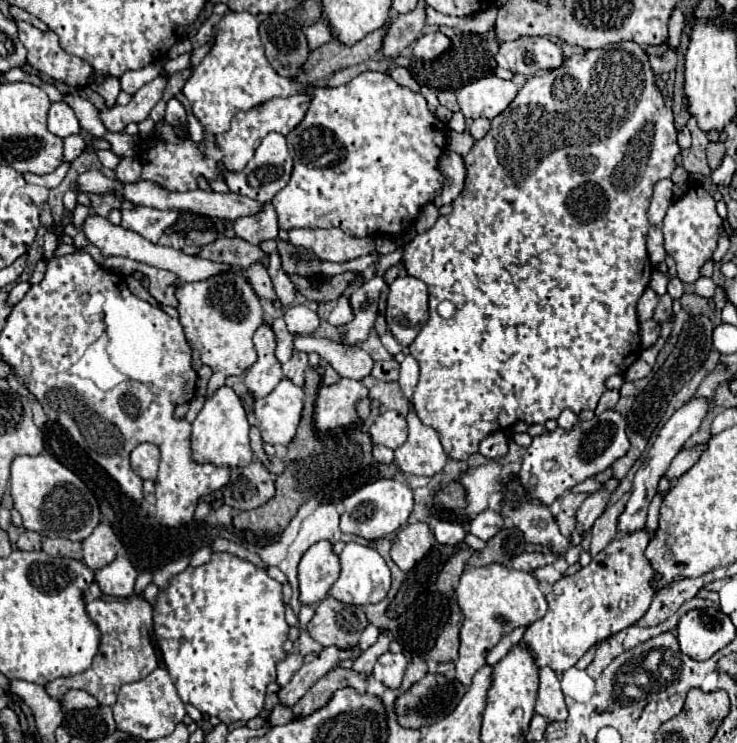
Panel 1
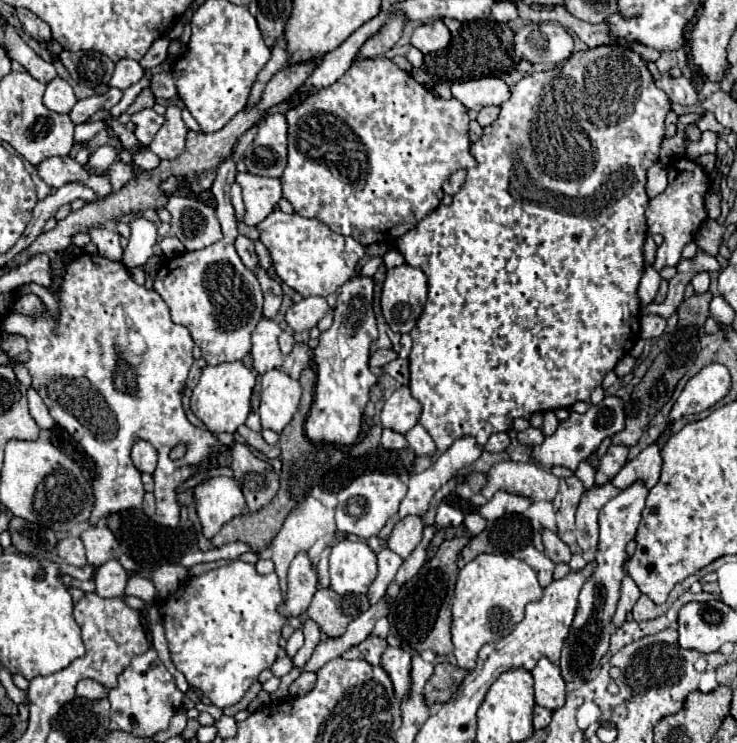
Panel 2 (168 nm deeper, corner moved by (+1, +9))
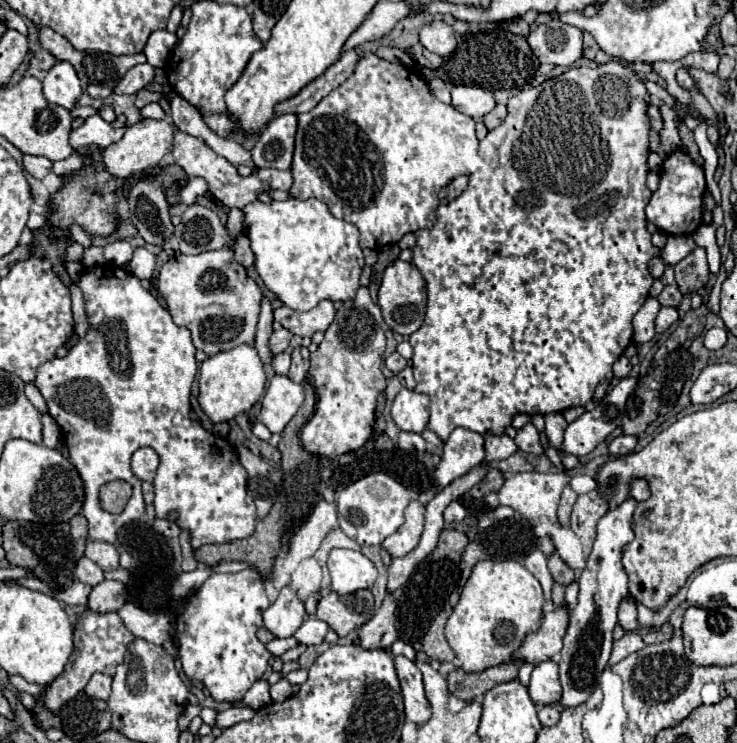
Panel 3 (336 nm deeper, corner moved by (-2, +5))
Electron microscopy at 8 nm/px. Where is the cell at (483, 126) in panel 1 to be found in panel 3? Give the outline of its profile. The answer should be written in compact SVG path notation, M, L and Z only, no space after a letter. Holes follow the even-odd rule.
M498 104L492 112L488 112L488 114L484 116L484 124L486 124L488 130L494 130L496 126L502 124L504 118L506 118L506 106L504 106L504 104Z

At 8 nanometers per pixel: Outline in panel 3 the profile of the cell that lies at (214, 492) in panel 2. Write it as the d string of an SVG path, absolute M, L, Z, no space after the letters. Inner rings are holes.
M98 266L86 270L78 286L84 292L90 330L86 338L76 342L64 358L54 358L38 368L36 388L46 398L50 416L58 422L70 452L70 460L84 482L82 512L88 518L90 540L114 544L116 532L124 524L136 522L144 514L140 480L130 470L130 456L140 446L156 448L160 456L160 466L154 480L156 518L166 518L170 512L176 512L178 528L194 536L190 538L192 548L200 548L204 544L224 544L252 536L256 524L256 506L246 494L248 474L238 462L238 454L234 452L232 444L226 438L204 430L200 422L192 422L190 428L172 426L172 416L176 412L182 412L184 416L190 414L190 388L194 374L198 371L196 348L192 344L190 332L176 326L168 310L158 304L158 300L140 284L140 280L118 266ZM112 480L124 480L132 486L132 496L120 514L104 512L98 502L100 486Z

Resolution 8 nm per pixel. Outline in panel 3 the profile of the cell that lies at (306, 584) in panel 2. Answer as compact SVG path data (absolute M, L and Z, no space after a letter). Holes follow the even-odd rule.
M286 586L280 590L278 598L266 608L262 620L264 628L270 630L276 638L288 638L300 628L304 616L304 604L298 600L296 592L290 586Z

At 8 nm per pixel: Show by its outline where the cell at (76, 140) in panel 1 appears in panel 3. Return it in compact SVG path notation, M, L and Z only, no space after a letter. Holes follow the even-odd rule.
M148 62L136 64L136 66L132 66L132 68L126 72L124 80L120 80L116 92L118 92L118 94L136 94L136 92L142 90L152 78L154 78L154 66L150 66Z

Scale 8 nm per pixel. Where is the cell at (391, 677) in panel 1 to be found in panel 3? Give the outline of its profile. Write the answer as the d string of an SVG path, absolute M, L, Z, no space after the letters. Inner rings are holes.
M396 656L394 664L396 664L398 680L400 680L400 686L402 686L406 720L414 722L416 726L422 726L430 720L432 708L430 708L430 702L424 694L424 684L422 684L420 670L416 668L416 664L412 660L408 660L404 656Z

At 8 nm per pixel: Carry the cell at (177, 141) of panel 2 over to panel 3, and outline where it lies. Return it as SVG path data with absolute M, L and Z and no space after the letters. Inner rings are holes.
M176 132L176 140L174 140L174 148L172 148L172 156L176 160L178 166L182 166L186 170L188 176L200 176L206 180L210 194L220 200L224 206L228 208L244 208L244 204L250 204L252 200L256 200L256 196L260 192L266 192L270 188L278 188L288 192L292 186L292 174L290 170L278 170L278 168L262 168L258 174L250 174L246 178L242 178L236 168L222 156L218 156L214 150L210 150L204 140L194 138L190 134L184 132Z

